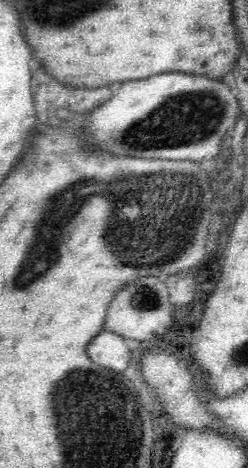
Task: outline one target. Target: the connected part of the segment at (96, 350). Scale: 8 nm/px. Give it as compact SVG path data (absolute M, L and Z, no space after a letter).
M106 329L88 342L86 353L95 364L118 373L131 365L135 357L126 346L124 337Z

